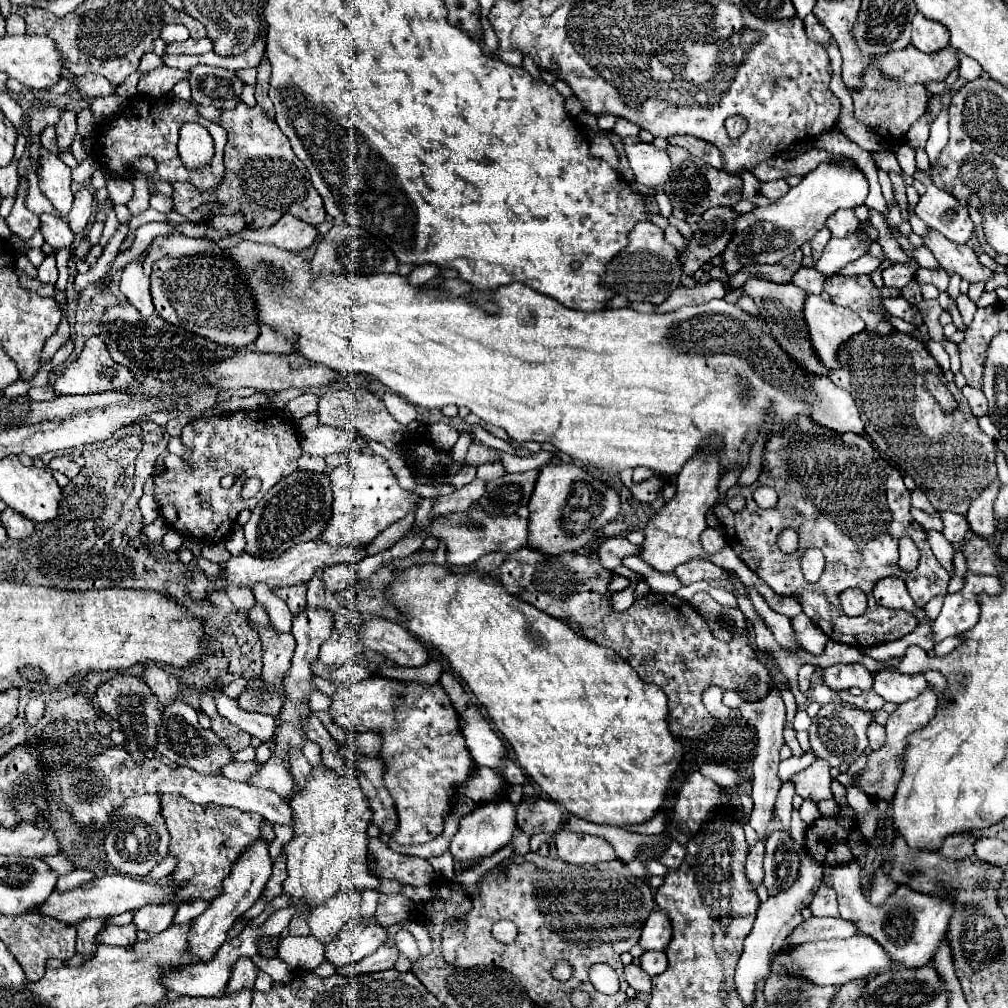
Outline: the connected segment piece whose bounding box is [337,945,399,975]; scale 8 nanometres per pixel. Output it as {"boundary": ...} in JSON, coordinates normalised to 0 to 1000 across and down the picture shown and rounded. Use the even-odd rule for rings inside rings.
{"boundary":[[[380,938],[376,943],[366,947],[364,951],[358,951],[356,955],[344,957],[334,961],[336,967],[358,967],[358,965],[372,965],[380,961],[390,961],[392,953],[396,951],[396,941],[392,938]]]}

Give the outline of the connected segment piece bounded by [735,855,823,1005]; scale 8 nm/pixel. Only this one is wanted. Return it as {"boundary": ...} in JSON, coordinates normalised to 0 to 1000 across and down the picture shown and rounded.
{"boundary":[[[797,848],[795,860],[793,860],[793,872],[787,876],[787,880],[783,880],[781,884],[773,886],[771,890],[763,890],[759,896],[755,896],[749,918],[739,932],[739,941],[737,941],[737,947],[735,947],[733,957],[729,961],[729,977],[731,977],[731,983],[733,983],[739,997],[747,995],[749,975],[753,971],[763,969],[765,949],[781,936],[781,928],[785,928],[785,924],[797,914],[795,902],[805,896],[809,884],[814,878],[814,870],[816,870],[816,858],[809,856],[809,852],[805,852],[805,848]]]}

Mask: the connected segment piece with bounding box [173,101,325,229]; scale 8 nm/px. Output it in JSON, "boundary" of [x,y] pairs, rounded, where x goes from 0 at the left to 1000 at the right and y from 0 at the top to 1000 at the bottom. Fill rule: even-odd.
{"boundary":[[[239,100],[231,108],[219,110],[217,124],[225,130],[223,178],[213,191],[197,191],[188,182],[174,180],[172,205],[178,213],[186,215],[201,201],[217,201],[221,205],[221,213],[231,213],[235,209],[241,211],[243,223],[247,227],[269,225],[283,211],[289,211],[307,223],[316,223],[322,217],[318,193],[313,189],[305,166],[291,152],[287,138],[277,132],[271,116],[267,116],[257,104],[247,106]]]}

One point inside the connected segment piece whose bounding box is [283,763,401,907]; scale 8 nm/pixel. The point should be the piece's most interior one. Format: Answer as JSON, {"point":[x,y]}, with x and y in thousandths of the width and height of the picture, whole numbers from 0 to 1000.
{"point":[325,845]}

